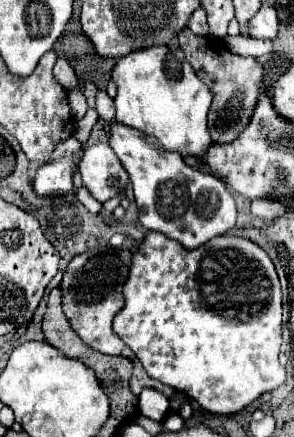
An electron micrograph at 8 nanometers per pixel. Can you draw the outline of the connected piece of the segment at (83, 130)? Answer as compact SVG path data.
M88 108L88 112L86 112L86 116L82 118L82 120L78 120L76 122L76 130L74 130L74 136L84 144L86 142L86 138L90 136L90 130L92 130L92 126L96 124L96 120L98 120L98 114L96 114L96 110L94 108Z

